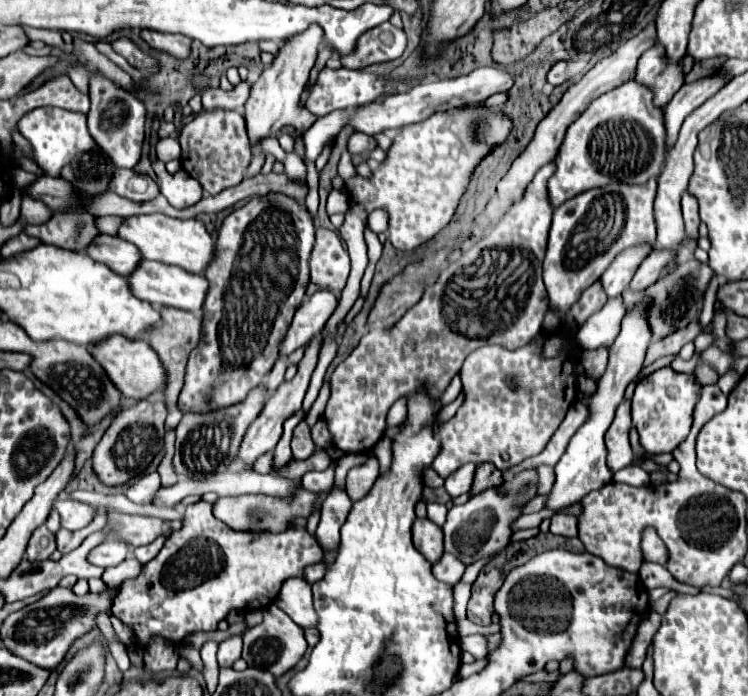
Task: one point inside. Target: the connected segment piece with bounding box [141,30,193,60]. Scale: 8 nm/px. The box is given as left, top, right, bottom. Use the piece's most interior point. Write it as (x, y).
(179, 46)

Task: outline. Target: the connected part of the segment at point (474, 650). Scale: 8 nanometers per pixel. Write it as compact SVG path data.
M473 636L471 640L477 640L477 642L463 642L461 648L465 652L469 652L475 660L483 660L487 656L487 638L485 636Z

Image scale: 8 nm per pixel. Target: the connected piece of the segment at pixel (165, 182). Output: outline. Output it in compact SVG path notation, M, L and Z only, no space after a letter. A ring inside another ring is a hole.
M153 160L151 166L157 174L161 194L169 200L171 206L187 208L197 204L203 198L201 184L195 178L191 178L185 170L179 170L177 174L169 174L161 160Z

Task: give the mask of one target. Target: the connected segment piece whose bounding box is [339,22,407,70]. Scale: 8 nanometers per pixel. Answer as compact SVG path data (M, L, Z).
M385 22L385 24L379 24L367 30L367 34L359 38L359 46L355 46L355 54L345 54L339 60L343 68L363 70L371 64L389 62L389 60L399 58L405 46L407 46L405 32L395 28L391 22Z

